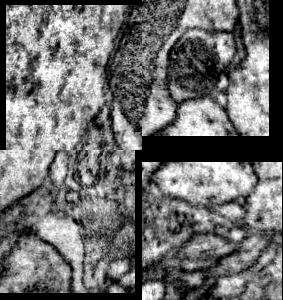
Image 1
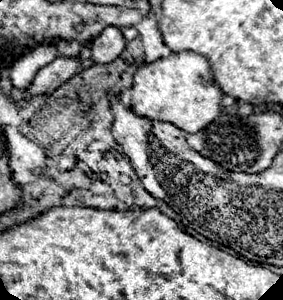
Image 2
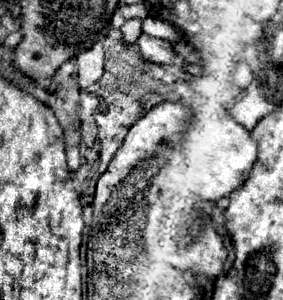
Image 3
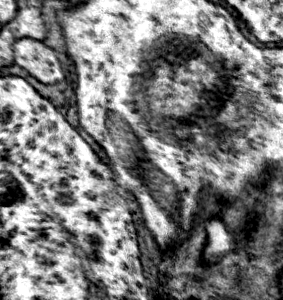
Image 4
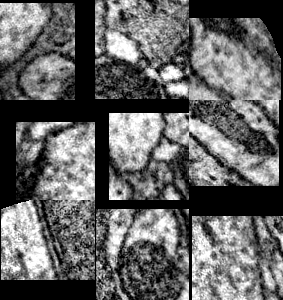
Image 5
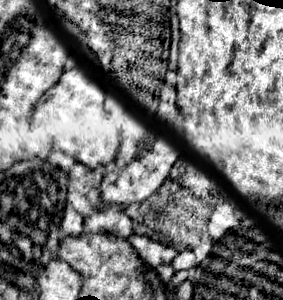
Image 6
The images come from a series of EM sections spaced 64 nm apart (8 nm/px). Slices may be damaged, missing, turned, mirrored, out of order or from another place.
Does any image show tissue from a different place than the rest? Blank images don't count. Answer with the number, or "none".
4

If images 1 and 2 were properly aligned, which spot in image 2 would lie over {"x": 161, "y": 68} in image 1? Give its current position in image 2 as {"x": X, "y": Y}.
{"x": 213, "y": 164}

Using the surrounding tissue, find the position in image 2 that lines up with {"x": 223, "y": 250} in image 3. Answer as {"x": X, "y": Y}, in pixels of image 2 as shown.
{"x": 275, "y": 119}

